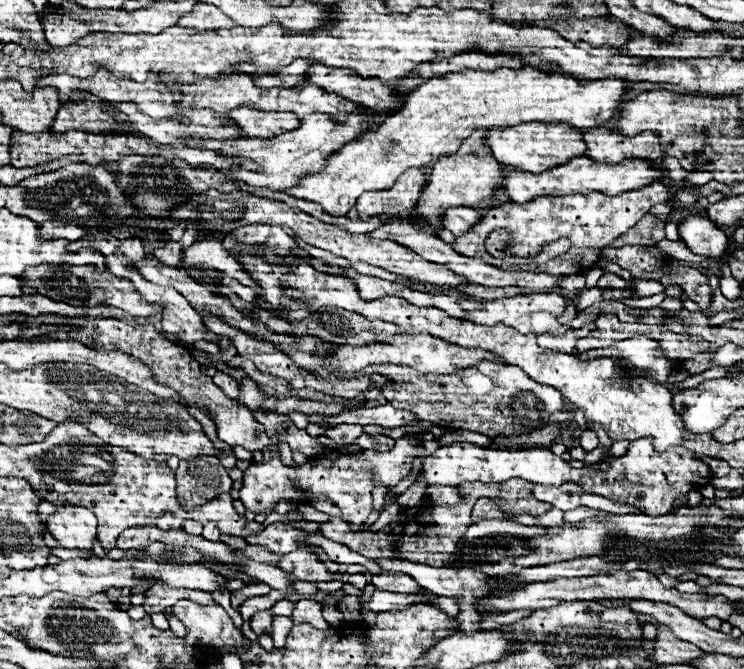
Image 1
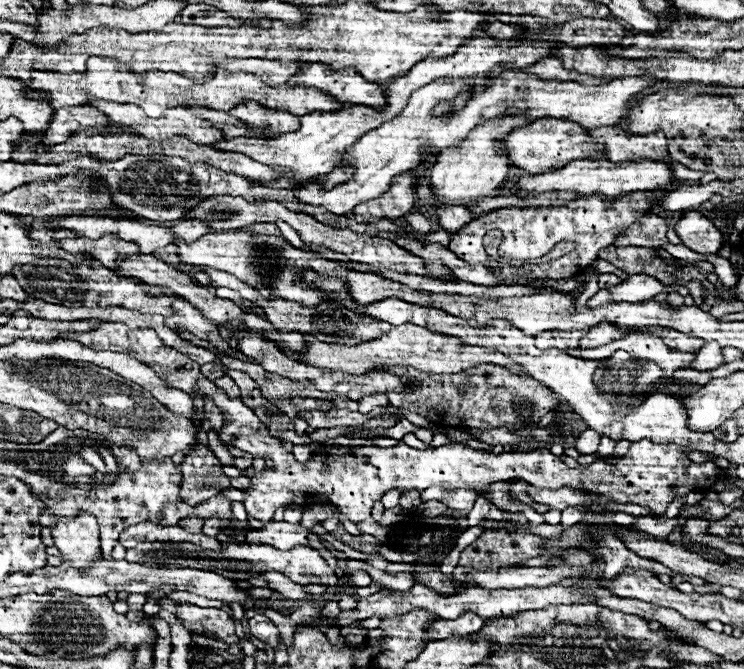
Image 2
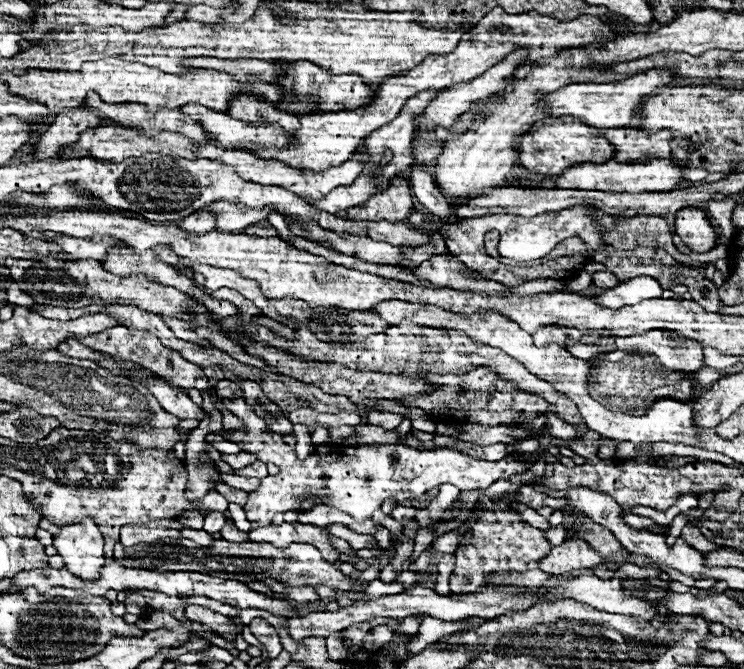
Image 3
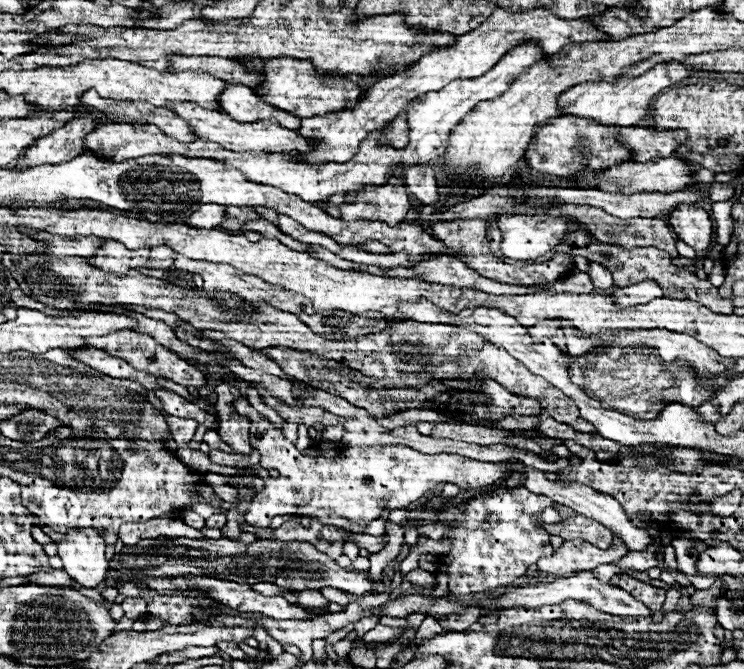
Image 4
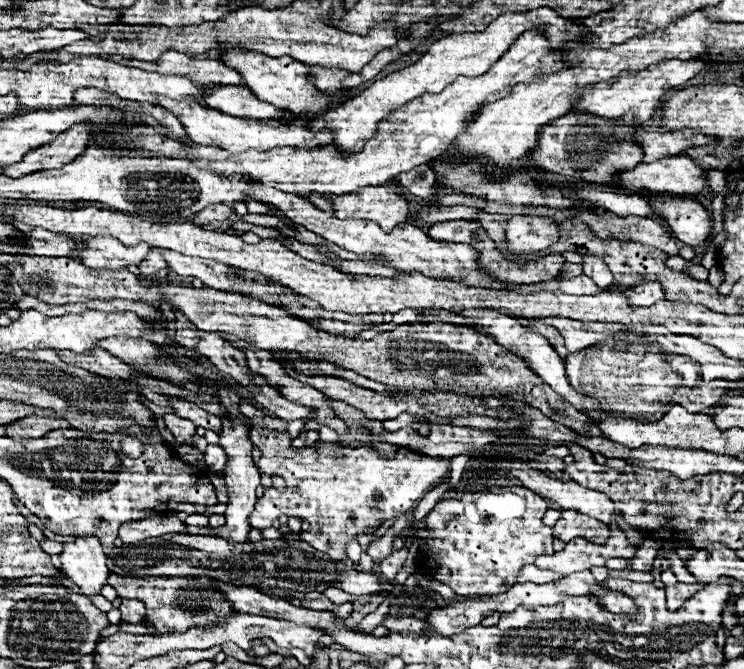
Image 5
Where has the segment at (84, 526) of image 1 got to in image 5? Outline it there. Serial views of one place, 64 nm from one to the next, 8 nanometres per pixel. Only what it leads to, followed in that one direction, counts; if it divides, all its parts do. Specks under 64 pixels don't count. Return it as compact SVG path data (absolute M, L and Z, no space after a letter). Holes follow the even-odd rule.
M92 536L64 544L60 560L62 572L80 588L80 594L94 596L106 586L110 576L106 568L106 554L102 552L100 542Z

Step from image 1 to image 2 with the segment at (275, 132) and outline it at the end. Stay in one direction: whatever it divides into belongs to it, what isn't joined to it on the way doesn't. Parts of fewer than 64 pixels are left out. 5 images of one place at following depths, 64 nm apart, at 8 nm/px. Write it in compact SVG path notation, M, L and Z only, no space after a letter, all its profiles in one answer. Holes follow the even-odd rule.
M242 100L238 106L234 106L230 110L230 116L242 120L250 128L256 128L256 130L260 130L272 138L300 128L298 116L292 116L290 112L268 110L266 106L254 102L254 100Z

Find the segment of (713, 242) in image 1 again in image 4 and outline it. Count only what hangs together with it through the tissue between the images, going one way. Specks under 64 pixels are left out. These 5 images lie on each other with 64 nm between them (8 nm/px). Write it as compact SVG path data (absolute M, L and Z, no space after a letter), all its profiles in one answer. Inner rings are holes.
M678 204L670 212L670 226L676 236L696 252L708 250L712 240L712 220L704 208L696 204Z

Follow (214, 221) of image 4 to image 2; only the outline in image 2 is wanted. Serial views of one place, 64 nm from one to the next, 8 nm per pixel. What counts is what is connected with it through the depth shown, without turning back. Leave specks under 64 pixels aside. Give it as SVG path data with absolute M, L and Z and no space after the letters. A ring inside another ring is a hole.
M184 218L184 220L178 220L172 230L178 232L178 236L184 240L184 242L194 242L198 240L200 236L208 234L210 232L210 226L206 220L198 220L198 218Z

